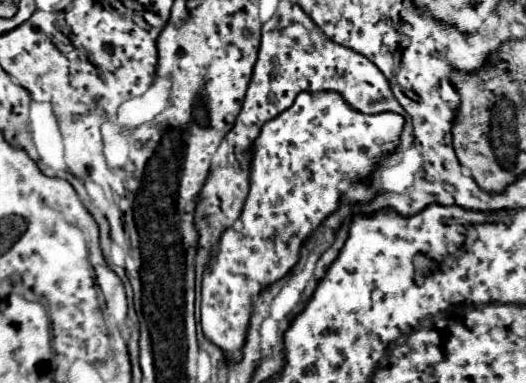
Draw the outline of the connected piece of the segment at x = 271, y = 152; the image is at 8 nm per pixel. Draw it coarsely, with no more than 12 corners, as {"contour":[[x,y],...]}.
{"contour":[[299,92],[253,142],[201,330],[241,362],[253,298],[391,156],[403,116]]}

